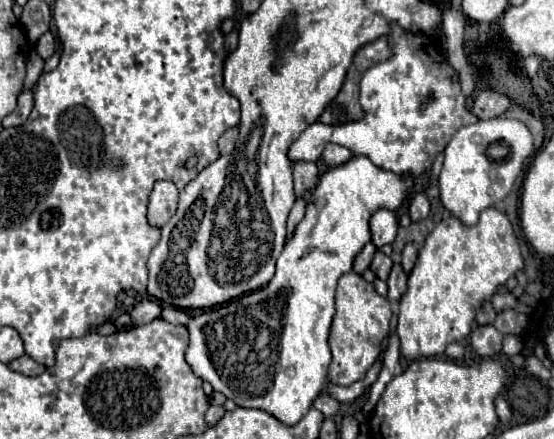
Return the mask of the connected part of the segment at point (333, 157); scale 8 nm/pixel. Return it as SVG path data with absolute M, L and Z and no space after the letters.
M329 143L323 151L323 159L329 167L339 167L339 163L347 163L347 159L351 159L351 151L347 147Z

